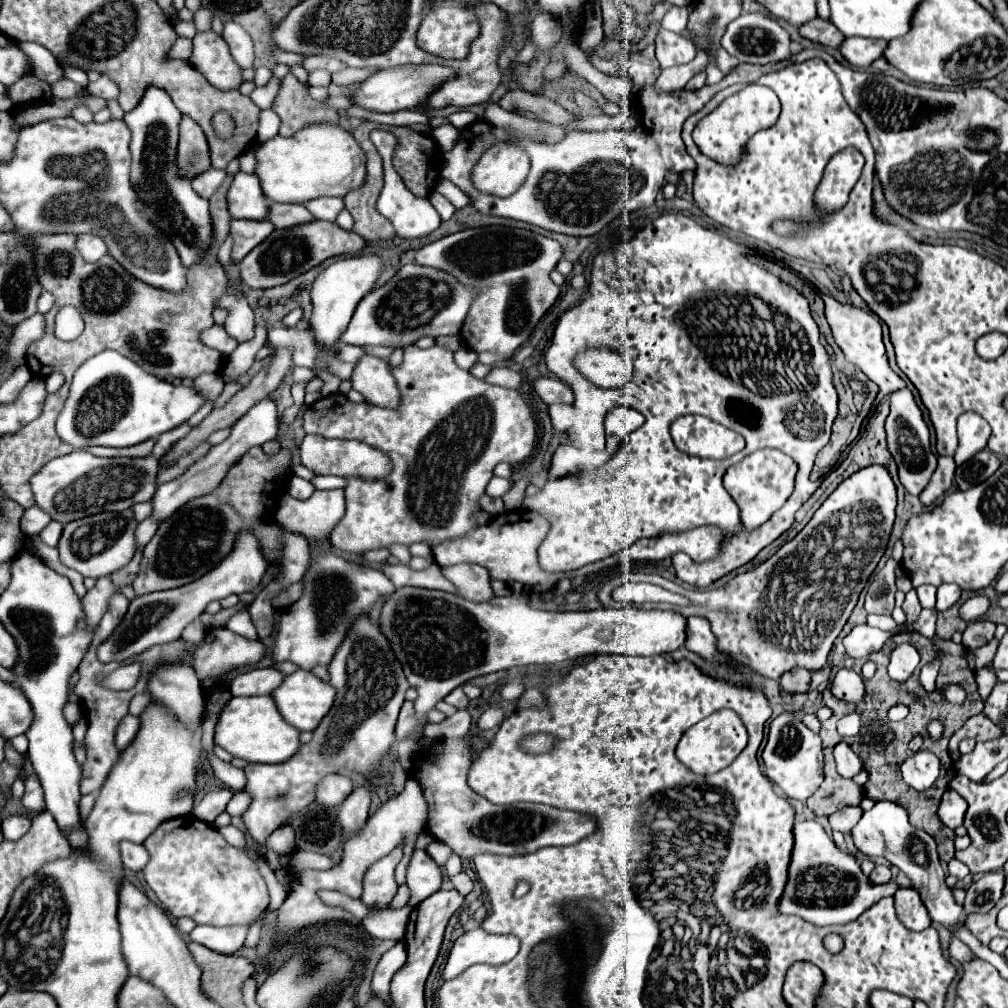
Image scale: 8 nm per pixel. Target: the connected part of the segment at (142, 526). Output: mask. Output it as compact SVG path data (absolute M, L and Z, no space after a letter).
M146 518L144 522L140 522L134 532L136 534L136 548L144 548L152 540L156 530L158 530L158 524L152 522L152 518Z

